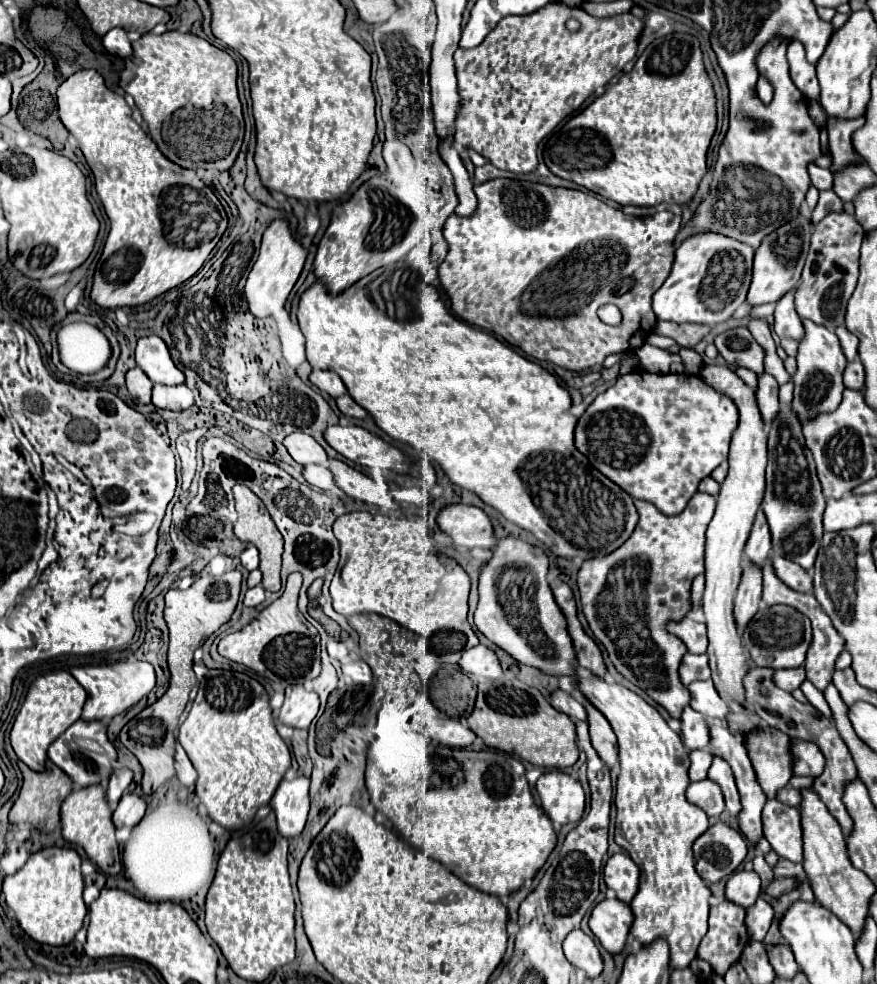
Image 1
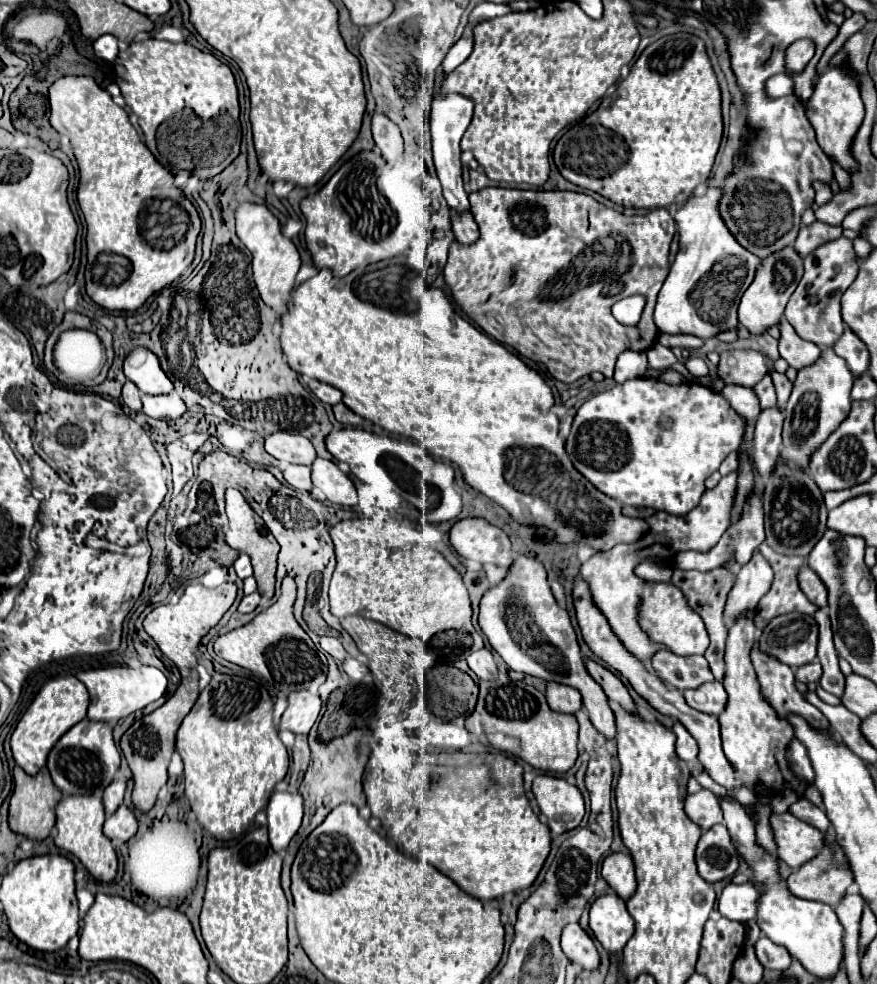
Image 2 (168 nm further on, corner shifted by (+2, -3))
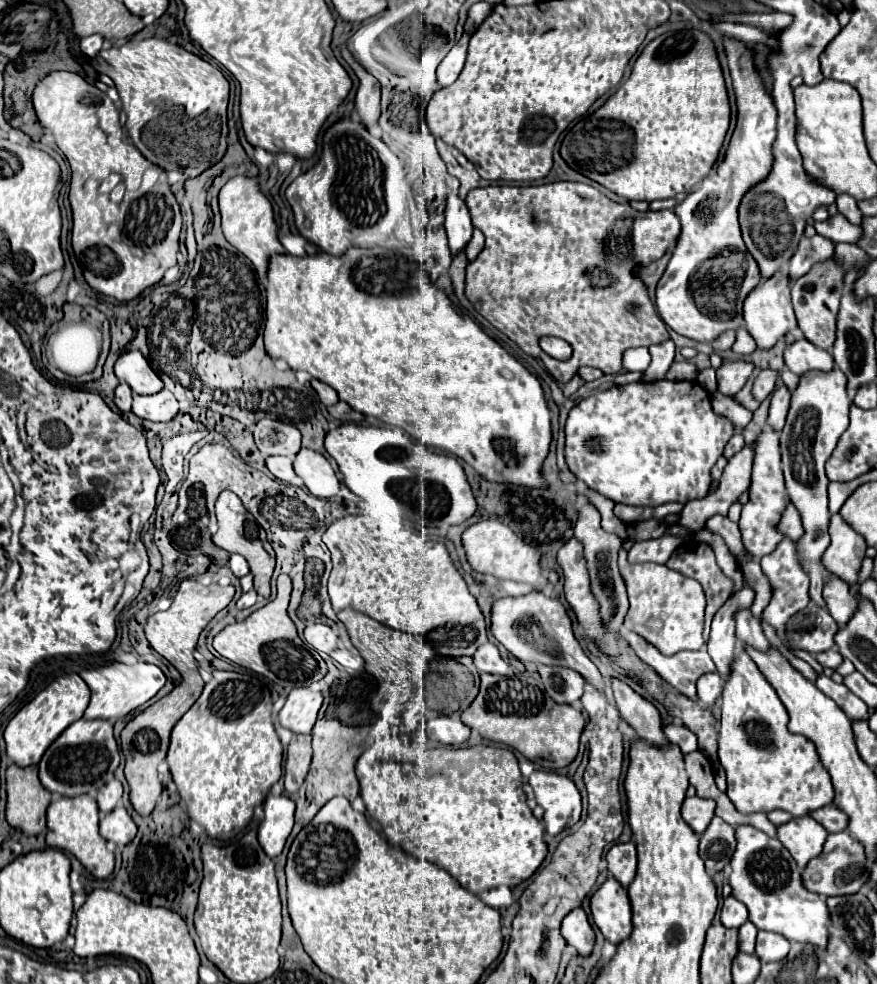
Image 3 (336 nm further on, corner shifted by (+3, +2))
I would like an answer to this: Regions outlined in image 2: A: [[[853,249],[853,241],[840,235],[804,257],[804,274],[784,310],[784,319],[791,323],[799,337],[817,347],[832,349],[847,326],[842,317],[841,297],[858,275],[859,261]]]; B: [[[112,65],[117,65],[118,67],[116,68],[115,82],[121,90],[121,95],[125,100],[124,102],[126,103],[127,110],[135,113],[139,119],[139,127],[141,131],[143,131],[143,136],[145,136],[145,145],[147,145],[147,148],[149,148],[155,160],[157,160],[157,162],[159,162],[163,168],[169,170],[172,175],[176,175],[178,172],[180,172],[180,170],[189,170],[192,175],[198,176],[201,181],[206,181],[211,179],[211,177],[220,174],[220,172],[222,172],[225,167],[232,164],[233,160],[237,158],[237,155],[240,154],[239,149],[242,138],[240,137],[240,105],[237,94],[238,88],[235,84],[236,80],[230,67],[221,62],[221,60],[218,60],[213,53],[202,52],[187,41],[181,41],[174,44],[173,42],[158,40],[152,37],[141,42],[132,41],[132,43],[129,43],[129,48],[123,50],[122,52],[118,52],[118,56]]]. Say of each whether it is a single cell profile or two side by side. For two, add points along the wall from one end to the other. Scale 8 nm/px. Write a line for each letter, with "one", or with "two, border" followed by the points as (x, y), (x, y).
A: one
B: one

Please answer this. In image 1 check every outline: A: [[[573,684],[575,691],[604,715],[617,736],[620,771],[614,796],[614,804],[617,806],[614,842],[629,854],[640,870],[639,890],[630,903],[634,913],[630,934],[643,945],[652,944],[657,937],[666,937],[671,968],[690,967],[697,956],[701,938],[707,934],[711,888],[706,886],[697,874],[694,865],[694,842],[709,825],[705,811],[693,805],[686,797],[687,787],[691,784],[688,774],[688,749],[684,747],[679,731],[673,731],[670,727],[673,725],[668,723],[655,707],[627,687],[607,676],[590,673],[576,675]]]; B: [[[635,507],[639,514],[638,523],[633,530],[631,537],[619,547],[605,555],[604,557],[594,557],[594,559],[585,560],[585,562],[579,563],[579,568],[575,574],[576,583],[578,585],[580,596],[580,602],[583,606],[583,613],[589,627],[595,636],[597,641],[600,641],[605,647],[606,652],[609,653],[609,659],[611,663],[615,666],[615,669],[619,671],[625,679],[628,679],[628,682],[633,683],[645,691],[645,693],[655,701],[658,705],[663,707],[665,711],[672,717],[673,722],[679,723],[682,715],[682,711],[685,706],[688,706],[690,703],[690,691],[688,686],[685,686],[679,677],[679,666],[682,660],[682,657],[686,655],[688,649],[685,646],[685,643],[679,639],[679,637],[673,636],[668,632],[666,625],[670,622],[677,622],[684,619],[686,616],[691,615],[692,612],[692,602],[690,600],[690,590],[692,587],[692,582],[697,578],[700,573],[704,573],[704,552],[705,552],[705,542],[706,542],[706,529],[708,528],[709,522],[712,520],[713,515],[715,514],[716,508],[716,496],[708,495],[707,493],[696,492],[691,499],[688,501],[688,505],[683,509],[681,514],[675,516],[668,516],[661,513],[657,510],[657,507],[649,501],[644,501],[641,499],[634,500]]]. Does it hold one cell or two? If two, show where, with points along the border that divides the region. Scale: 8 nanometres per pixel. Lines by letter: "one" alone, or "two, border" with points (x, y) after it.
A: one
B: one

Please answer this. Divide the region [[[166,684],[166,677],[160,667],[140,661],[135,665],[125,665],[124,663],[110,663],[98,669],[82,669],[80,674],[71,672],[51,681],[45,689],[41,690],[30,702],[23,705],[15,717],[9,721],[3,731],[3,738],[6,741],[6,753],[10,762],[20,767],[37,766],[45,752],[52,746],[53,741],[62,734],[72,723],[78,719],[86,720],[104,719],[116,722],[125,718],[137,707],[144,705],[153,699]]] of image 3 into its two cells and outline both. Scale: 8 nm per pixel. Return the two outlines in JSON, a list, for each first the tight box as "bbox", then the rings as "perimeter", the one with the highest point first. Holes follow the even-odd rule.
[{"bbox":[80,661,166,722],"perimeter":[[[140,661],[135,665],[110,663],[98,669],[82,669],[80,677],[90,688],[91,697],[83,718],[86,720],[104,719],[116,722],[125,718],[137,707],[153,699],[166,684],[166,677],[160,667]]]},{"bbox":[3,672,91,767],"perimeter":[[[71,672],[54,679],[47,686],[20,708],[3,731],[8,759],[20,767],[37,766],[53,741],[68,726],[83,718],[88,708],[91,692],[80,674]]]}]

